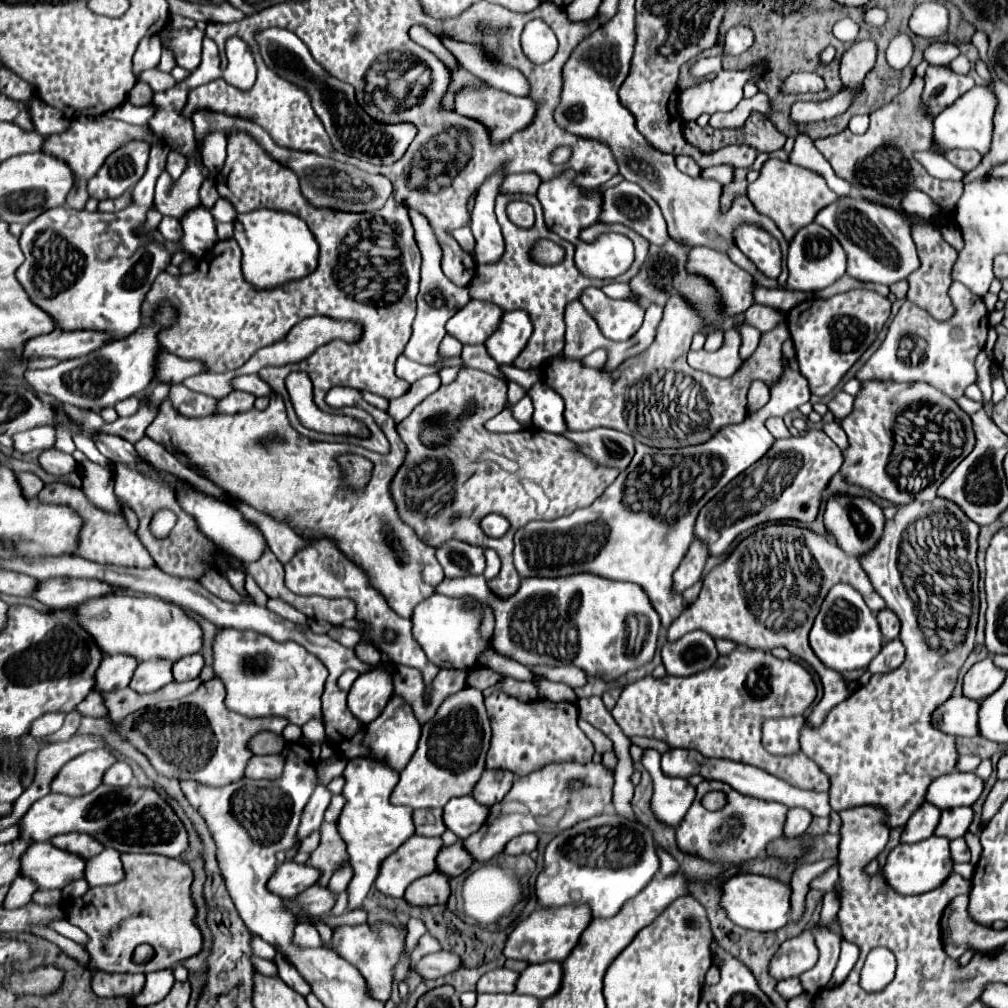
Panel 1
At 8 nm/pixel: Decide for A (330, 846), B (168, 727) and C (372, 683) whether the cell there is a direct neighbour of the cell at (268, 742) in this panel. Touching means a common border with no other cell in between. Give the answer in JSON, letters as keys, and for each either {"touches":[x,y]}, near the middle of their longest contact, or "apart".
{"A":"apart","B":{"touches":[257,734]},"C":"apart"}

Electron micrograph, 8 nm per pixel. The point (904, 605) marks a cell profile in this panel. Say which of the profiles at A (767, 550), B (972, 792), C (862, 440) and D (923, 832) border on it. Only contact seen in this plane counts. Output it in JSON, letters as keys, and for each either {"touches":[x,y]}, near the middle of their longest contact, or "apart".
{"A":{"touches":[870,582]},"B":{"touches":[932,781]},"C":{"touches":[916,499]},"D":{"touches":[912,814]}}

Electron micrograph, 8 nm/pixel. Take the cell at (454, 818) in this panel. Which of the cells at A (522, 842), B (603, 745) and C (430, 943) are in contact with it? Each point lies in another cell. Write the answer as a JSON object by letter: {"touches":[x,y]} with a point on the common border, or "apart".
{"A":"apart","B":"apart","C":"apart"}

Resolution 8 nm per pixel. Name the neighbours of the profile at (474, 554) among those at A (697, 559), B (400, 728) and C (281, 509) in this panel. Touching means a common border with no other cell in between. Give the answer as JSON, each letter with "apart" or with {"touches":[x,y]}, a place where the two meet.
{"A":"apart","B":"apart","C":{"touches":[439,563]}}

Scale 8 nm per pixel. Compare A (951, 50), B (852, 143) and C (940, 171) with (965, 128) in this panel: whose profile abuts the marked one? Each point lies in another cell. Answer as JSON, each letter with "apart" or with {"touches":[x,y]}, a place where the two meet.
{"A":"apart","B":{"touches":[931,135]},"C":{"touches":[936,154]}}

